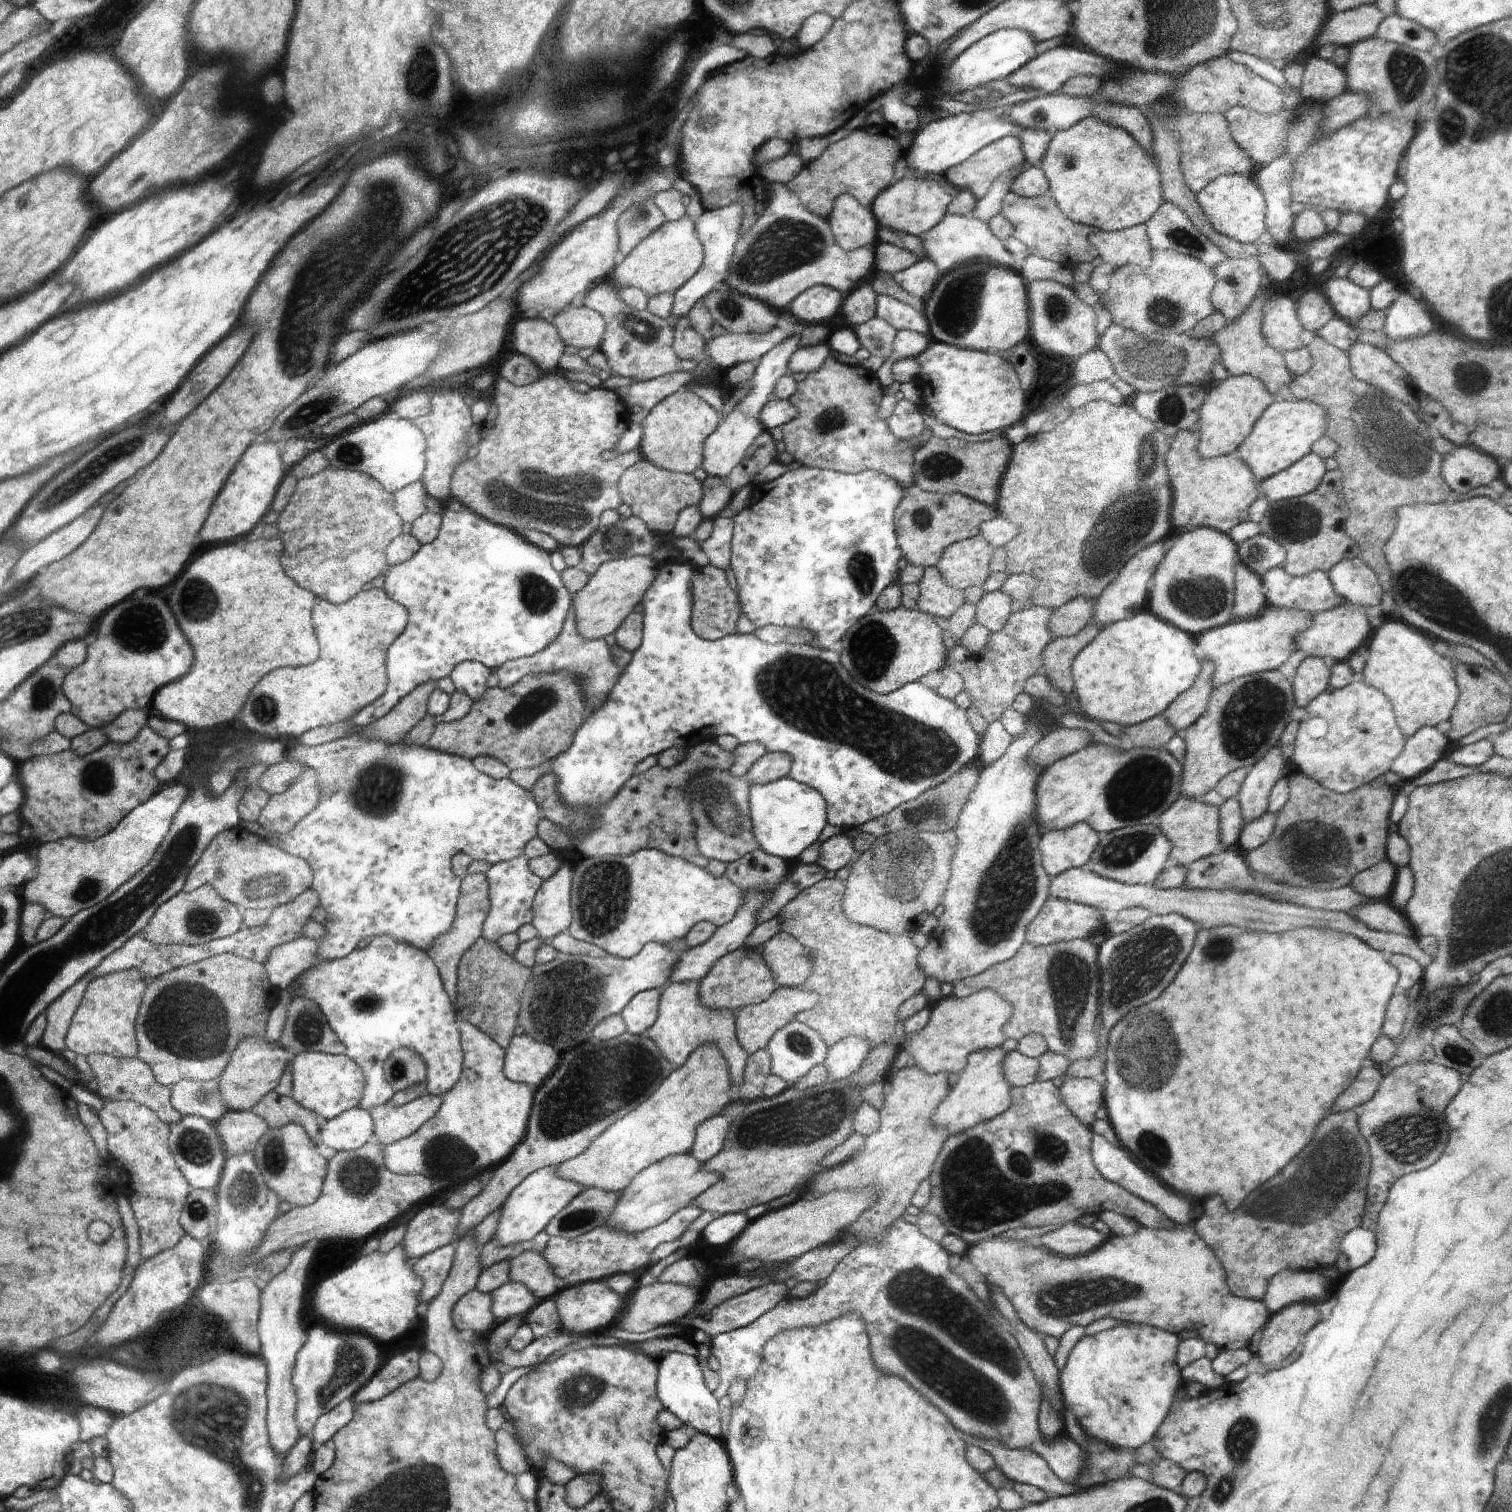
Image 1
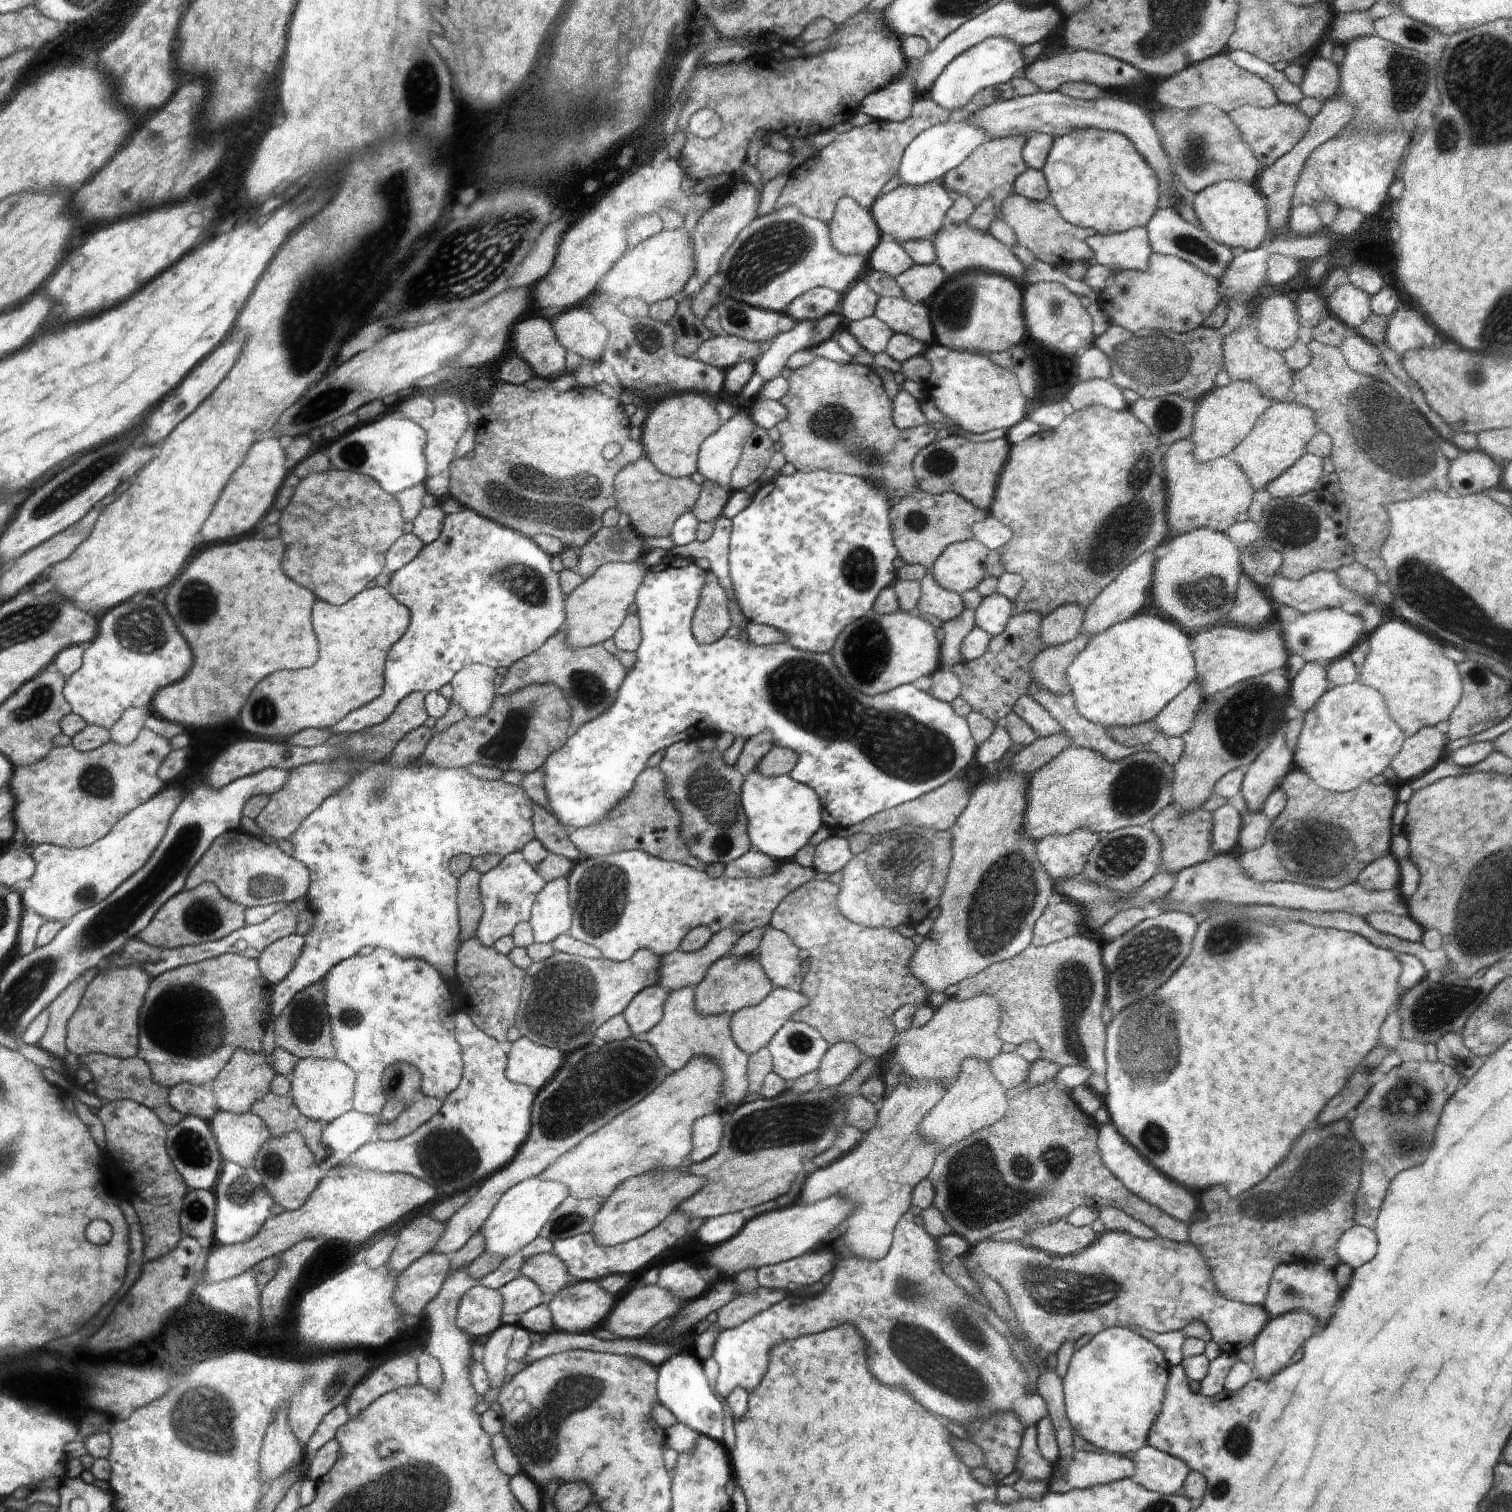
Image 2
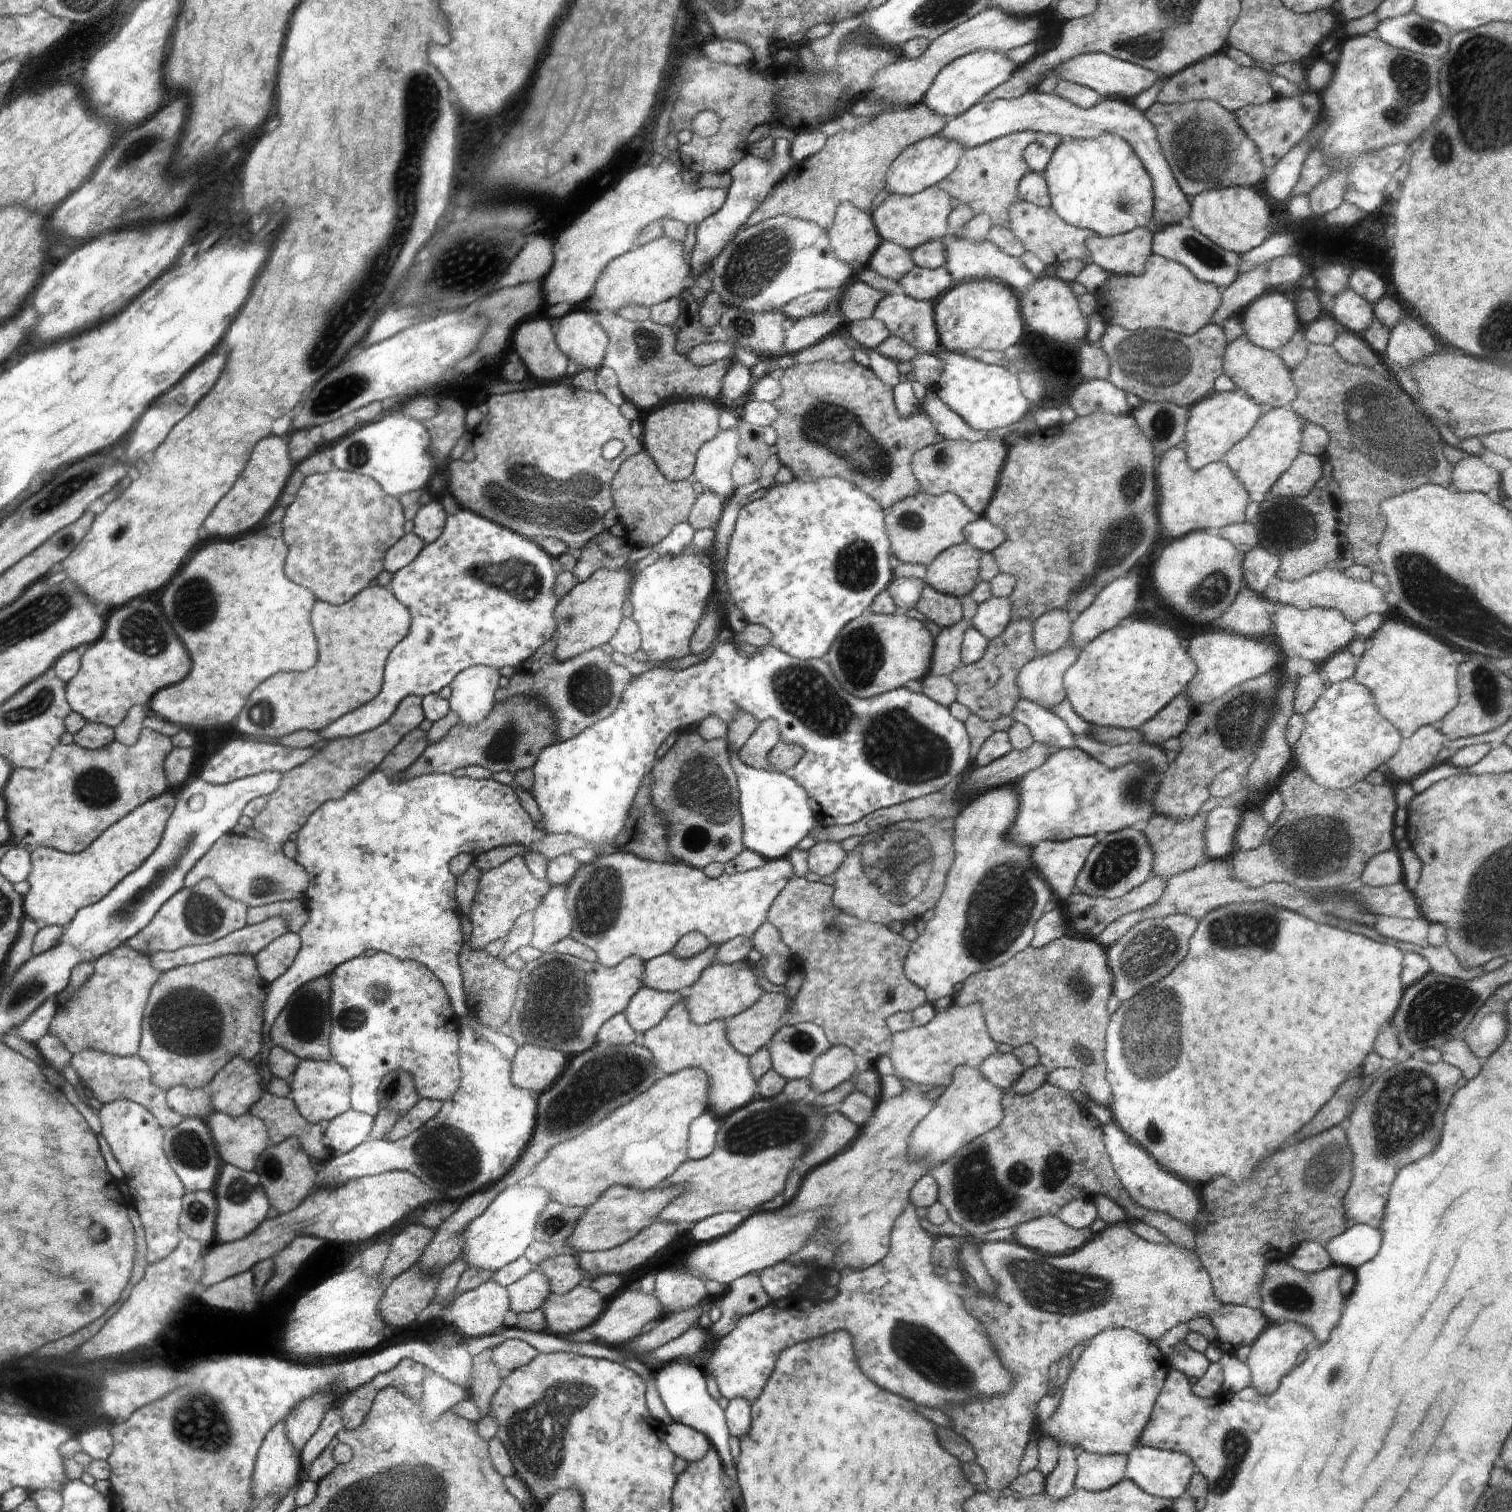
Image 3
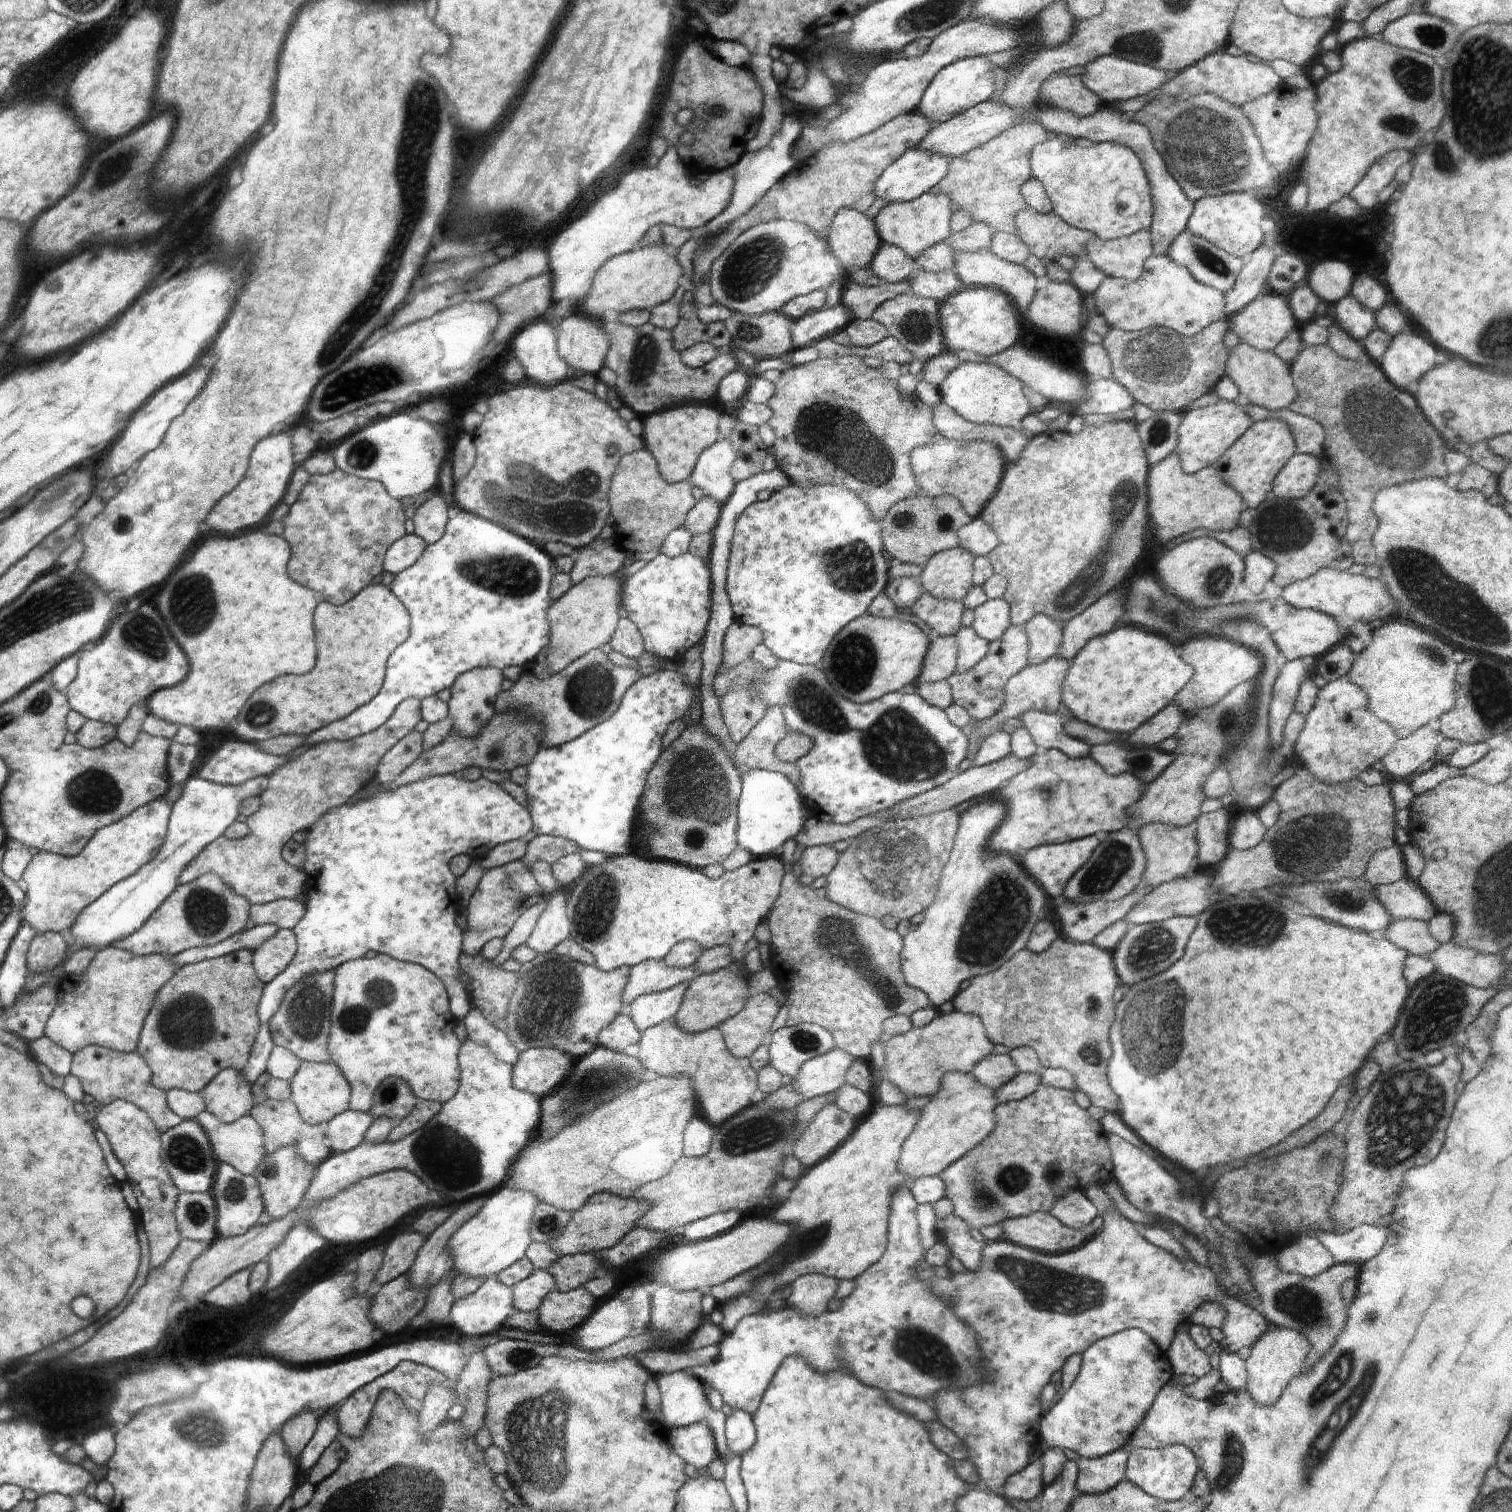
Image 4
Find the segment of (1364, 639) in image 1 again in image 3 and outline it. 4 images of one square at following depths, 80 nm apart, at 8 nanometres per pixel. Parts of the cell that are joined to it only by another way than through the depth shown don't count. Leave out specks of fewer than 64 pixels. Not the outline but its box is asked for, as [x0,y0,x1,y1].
[1274,604,1355,667]

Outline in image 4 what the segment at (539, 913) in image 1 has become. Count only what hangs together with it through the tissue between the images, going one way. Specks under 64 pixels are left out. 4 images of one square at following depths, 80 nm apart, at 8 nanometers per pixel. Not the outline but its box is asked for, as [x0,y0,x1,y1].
[525,888,571,955]

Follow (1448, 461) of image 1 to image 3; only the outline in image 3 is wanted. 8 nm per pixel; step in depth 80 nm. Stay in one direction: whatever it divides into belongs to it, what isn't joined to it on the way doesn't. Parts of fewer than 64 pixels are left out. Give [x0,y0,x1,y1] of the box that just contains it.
[1452,455,1501,495]

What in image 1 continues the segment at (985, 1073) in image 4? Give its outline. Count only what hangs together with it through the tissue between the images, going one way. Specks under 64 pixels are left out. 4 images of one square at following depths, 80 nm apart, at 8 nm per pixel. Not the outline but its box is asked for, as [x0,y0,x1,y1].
[1002,1051,1039,1088]

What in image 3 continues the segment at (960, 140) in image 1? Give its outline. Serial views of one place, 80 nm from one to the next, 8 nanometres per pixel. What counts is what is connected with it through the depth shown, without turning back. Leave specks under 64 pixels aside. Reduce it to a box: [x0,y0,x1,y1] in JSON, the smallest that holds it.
[887,133,966,196]

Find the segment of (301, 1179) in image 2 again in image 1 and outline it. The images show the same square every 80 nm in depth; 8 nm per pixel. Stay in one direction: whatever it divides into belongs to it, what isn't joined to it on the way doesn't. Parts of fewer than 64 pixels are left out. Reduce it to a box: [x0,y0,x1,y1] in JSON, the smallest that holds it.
[255,1123,328,1207]

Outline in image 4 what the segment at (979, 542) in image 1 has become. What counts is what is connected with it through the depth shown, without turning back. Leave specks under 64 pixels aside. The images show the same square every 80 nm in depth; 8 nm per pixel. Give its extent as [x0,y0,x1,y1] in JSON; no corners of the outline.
[920,546,975,600]

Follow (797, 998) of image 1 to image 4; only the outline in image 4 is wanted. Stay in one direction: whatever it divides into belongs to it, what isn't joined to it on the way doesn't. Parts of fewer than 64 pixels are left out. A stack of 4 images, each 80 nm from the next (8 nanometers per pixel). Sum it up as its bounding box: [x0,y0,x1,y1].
[720,992,781,1057]

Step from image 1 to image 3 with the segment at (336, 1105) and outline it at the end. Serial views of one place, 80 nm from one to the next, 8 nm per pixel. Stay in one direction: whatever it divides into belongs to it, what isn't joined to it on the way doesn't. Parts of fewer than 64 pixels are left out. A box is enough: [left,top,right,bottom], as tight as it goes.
[290,1059,350,1123]

